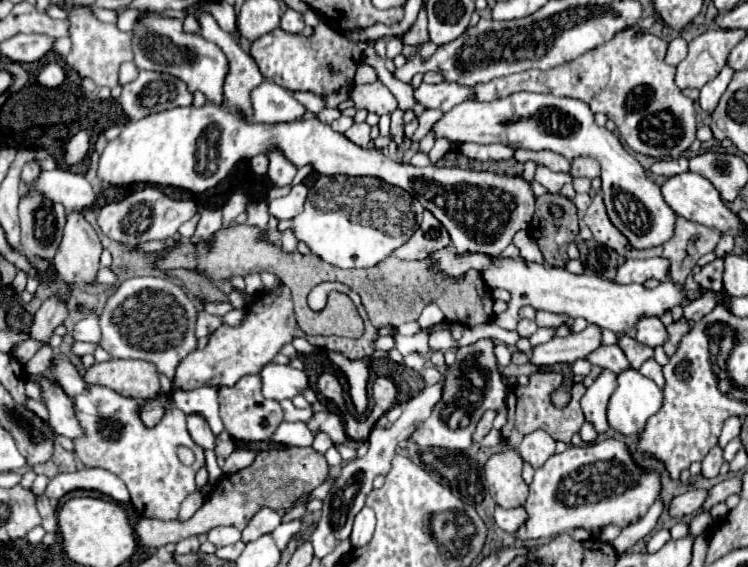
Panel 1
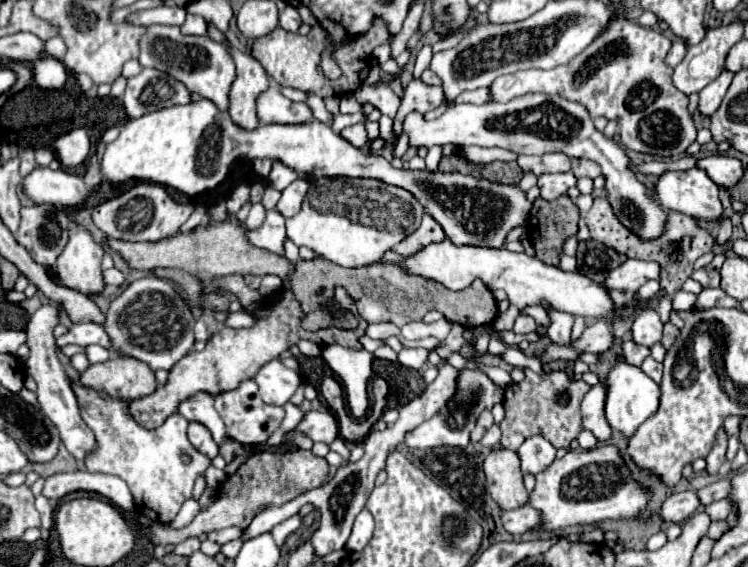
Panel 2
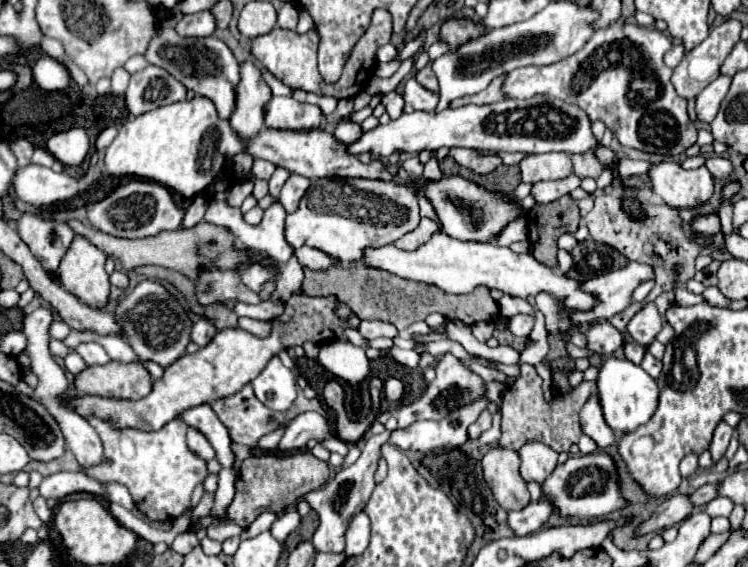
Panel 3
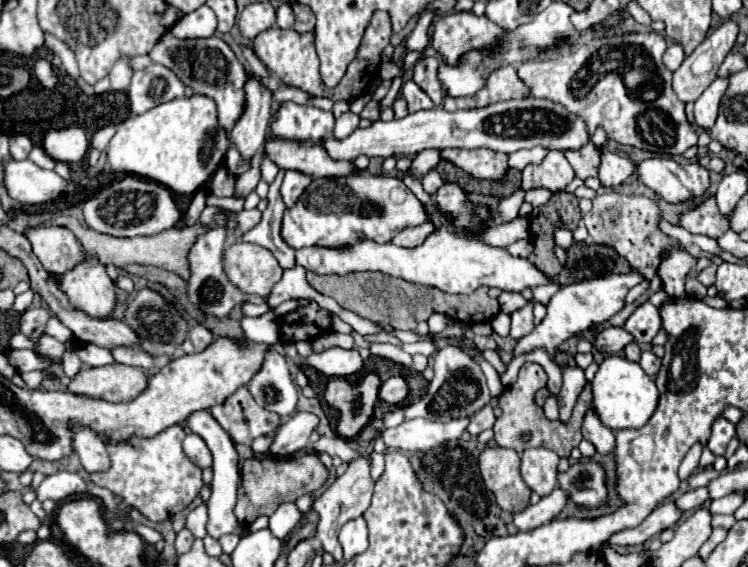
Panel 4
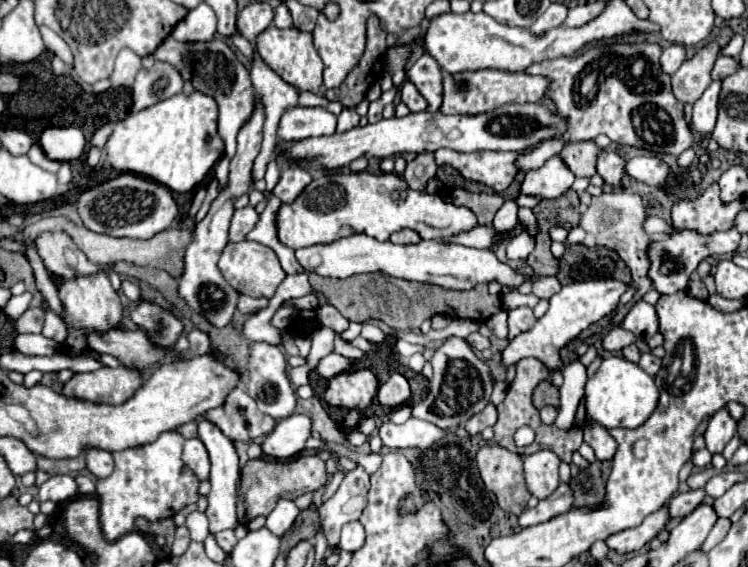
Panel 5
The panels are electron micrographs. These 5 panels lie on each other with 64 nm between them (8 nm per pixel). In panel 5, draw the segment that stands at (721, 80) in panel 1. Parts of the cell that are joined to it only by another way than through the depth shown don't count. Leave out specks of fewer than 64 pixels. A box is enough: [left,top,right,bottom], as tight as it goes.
[692,82,720,136]

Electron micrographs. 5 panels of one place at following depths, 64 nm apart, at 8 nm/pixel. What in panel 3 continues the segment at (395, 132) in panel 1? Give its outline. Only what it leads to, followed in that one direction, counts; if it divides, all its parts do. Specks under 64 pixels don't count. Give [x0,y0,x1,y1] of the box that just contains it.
[404,78,438,112]

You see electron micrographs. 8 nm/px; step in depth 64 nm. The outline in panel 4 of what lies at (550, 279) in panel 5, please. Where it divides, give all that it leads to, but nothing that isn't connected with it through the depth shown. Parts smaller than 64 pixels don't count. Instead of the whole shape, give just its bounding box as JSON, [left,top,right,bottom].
[534,282,560,304]

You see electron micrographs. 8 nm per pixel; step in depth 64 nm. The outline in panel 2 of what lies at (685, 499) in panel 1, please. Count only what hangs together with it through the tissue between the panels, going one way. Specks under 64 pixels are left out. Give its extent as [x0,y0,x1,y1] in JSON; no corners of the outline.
[660,490,700,524]

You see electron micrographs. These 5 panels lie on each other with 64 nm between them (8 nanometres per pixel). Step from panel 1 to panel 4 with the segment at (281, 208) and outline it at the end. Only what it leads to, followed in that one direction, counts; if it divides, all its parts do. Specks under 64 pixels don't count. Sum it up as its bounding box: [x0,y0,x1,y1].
[280,170,312,208]

